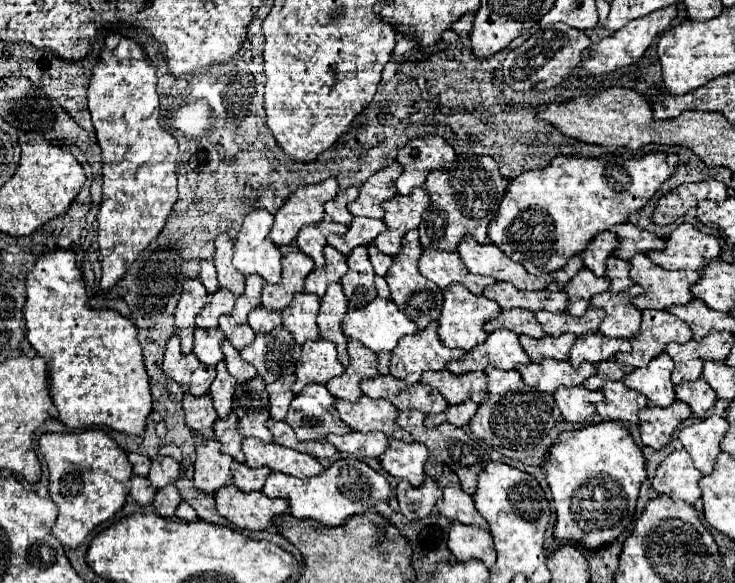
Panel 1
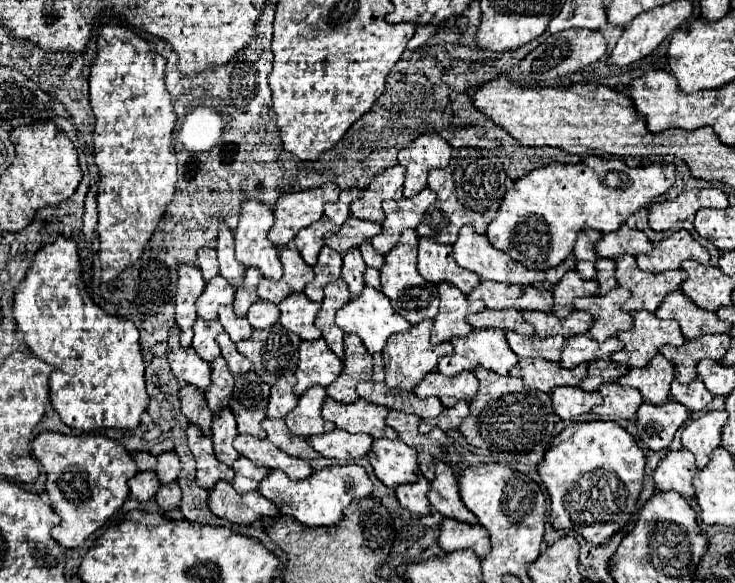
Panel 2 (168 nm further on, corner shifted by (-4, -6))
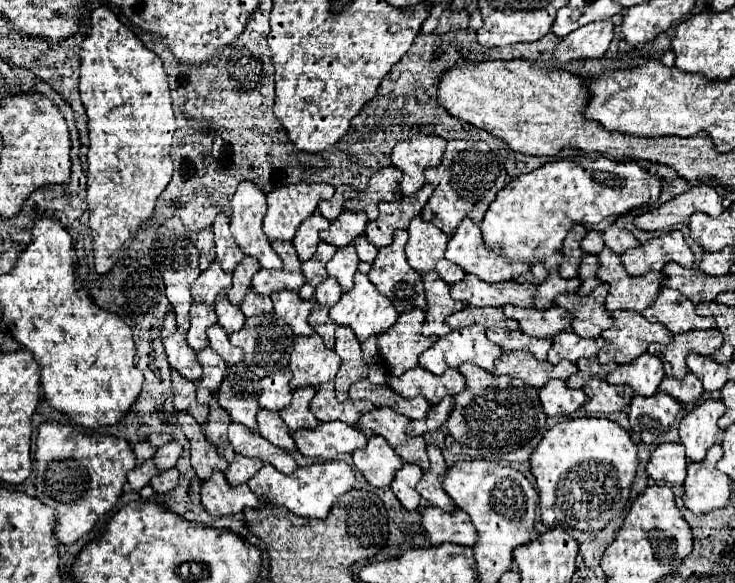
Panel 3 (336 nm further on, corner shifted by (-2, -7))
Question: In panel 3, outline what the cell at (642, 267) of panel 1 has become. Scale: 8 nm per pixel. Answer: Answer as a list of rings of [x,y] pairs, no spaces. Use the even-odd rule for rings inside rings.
[[[603,249],[599,253],[599,271],[597,277],[609,283],[609,295],[605,307],[609,311],[617,309],[631,309],[643,311],[647,309],[663,289],[663,273],[651,271],[641,277],[633,277],[625,271],[621,257],[613,251]]]

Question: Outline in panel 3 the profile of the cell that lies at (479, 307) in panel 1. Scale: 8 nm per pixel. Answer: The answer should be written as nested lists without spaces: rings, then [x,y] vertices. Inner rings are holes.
[[[435,271],[423,273],[423,283],[425,283],[425,291],[427,291],[427,305],[429,305],[425,311],[423,335],[425,337],[449,335],[451,327],[445,323],[445,319],[451,313],[465,309],[467,305],[451,299],[451,287]]]

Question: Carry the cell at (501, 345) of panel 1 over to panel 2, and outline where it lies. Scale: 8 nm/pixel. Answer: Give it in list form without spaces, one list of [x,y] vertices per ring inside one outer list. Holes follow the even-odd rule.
[[[473,328],[467,336],[451,340],[453,354],[441,356],[437,362],[437,372],[445,376],[457,376],[463,370],[473,370],[477,364],[505,376],[519,360],[499,328]]]

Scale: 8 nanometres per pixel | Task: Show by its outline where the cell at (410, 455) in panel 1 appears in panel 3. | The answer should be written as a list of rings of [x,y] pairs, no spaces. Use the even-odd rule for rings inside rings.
[[[371,435],[367,447],[353,453],[353,463],[373,487],[387,487],[403,465],[399,455],[395,455],[393,447],[389,447],[387,439],[381,435]]]

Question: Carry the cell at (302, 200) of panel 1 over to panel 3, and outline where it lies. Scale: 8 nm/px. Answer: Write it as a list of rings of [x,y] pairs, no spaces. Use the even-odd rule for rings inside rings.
[[[327,183],[287,185],[267,195],[267,215],[263,231],[269,241],[291,241],[297,227],[315,213],[321,199],[331,199],[335,187]]]

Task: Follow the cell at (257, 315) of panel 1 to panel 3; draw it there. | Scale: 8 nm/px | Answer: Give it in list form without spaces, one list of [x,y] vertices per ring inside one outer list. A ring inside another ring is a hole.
[[[247,291],[245,295],[245,301],[243,301],[243,307],[241,307],[243,315],[245,317],[253,317],[253,315],[261,315],[261,313],[271,313],[273,311],[273,303],[269,297],[263,297],[255,291]]]

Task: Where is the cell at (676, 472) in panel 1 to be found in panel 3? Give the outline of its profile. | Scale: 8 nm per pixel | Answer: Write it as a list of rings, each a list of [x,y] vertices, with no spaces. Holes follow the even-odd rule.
[[[663,443],[659,445],[651,461],[647,465],[647,477],[653,481],[667,483],[675,489],[675,495],[681,497],[685,473],[687,473],[687,457],[685,457],[685,447],[679,443]]]

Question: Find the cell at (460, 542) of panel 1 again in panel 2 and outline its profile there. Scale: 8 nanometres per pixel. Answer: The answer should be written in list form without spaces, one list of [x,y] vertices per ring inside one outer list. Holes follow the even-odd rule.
[[[443,518],[439,526],[439,546],[445,552],[471,548],[479,558],[483,558],[489,552],[489,534],[481,524]]]

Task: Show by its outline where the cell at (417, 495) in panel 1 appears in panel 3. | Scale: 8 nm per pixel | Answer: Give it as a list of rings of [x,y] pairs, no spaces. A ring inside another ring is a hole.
[[[405,463],[393,483],[391,483],[391,491],[395,493],[395,497],[401,501],[401,505],[407,509],[407,511],[415,511],[419,507],[419,501],[421,501],[421,495],[415,491],[415,485],[419,483],[419,479],[423,477],[423,471],[417,467],[417,465],[411,465],[411,463]]]

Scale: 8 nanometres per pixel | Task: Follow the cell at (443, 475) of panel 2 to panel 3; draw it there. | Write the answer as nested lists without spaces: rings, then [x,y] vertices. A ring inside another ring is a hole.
[[[435,445],[427,447],[427,455],[431,461],[429,471],[425,471],[423,479],[417,483],[417,491],[423,499],[427,499],[431,505],[447,511],[447,513],[455,513],[457,507],[453,503],[453,499],[443,491],[443,477],[447,473],[447,465],[443,461],[441,449]]]

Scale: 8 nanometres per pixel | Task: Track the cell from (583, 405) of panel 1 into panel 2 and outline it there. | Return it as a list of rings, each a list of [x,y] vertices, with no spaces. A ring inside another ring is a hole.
[[[557,386],[551,392],[553,410],[563,420],[577,420],[581,414],[591,412],[593,406],[601,404],[601,396],[597,392],[585,392],[575,386]]]

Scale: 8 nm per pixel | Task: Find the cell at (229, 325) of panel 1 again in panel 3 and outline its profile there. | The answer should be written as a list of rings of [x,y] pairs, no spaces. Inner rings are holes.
[[[219,295],[217,301],[215,301],[215,313],[217,313],[217,319],[219,319],[219,325],[225,329],[225,333],[235,333],[239,329],[243,329],[243,323],[245,323],[245,315],[241,313],[239,307],[231,305],[229,299],[225,295]]]

